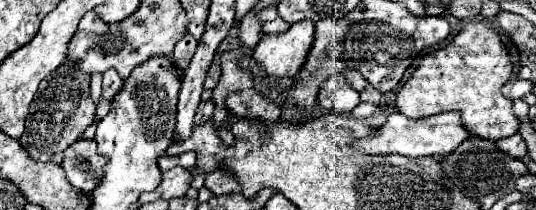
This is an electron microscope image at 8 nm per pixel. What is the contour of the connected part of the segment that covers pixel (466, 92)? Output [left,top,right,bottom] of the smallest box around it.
[396,21,520,139]

